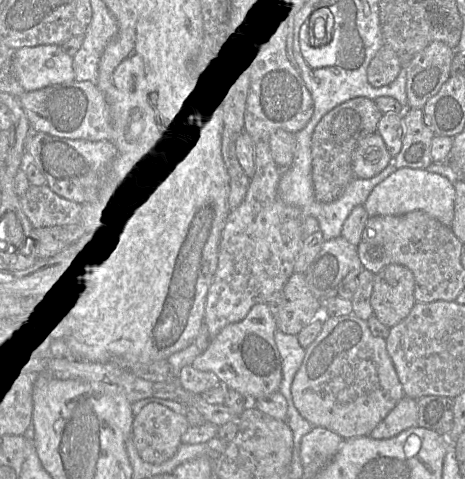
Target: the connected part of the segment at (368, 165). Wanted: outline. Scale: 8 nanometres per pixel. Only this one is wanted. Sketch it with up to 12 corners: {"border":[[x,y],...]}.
{"border":[[378,133],[360,141],[356,178],[370,179],[393,158]]}

